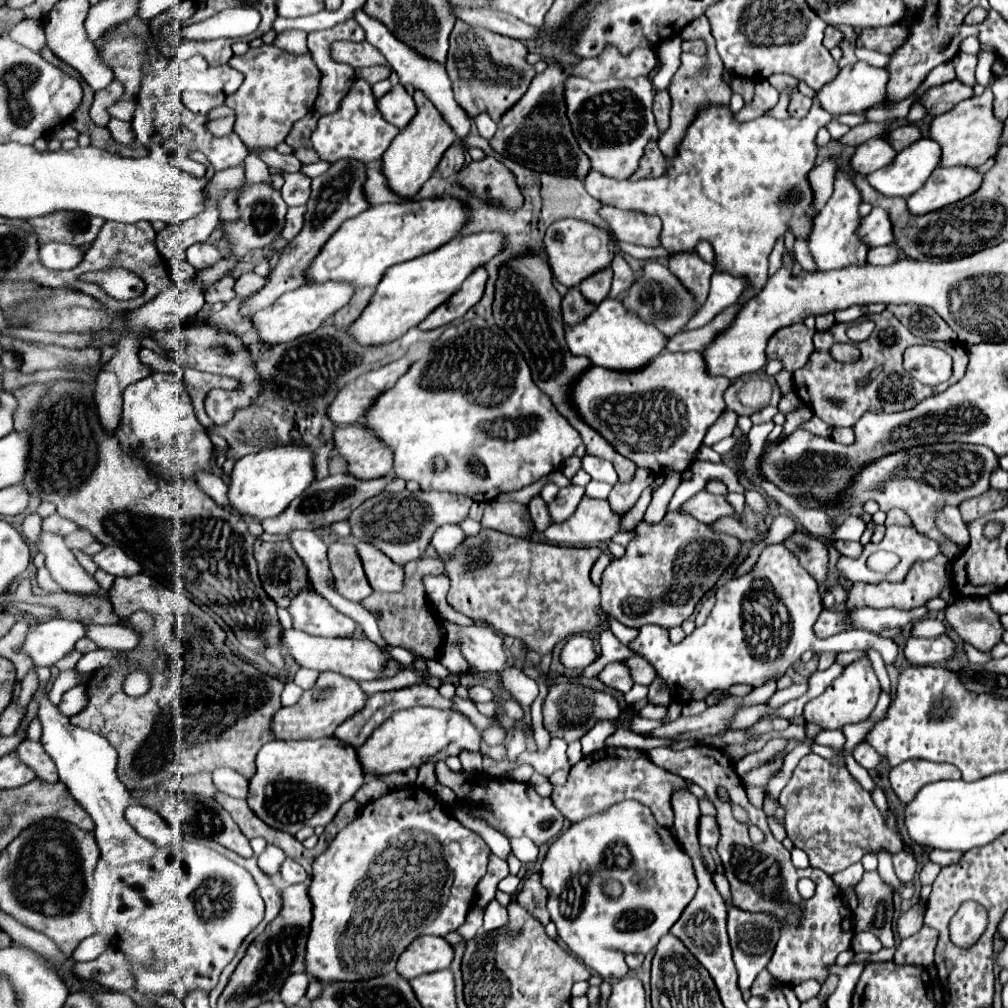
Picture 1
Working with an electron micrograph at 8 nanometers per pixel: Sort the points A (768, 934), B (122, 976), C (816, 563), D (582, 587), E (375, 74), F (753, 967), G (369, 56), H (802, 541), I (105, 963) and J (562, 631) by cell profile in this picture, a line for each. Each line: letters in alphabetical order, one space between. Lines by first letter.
A F
B I
C H
D J
E
G

